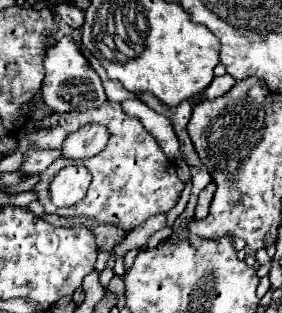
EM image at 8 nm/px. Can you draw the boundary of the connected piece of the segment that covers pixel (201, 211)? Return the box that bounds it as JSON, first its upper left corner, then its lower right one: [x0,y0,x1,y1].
[195,182,215,220]

